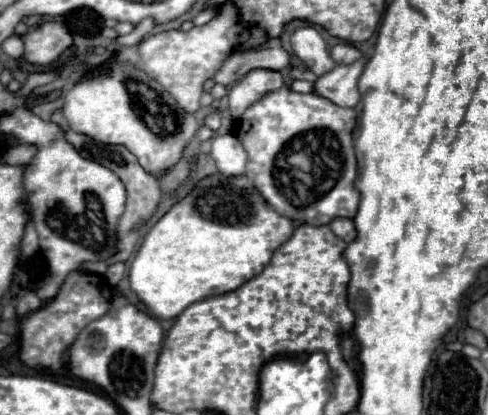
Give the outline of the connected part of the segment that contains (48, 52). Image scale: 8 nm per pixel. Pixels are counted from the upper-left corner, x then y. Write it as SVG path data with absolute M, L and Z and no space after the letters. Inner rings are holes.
M45 22L25 36L23 58L37 66L53 66L73 44L73 34L65 26L57 22Z

